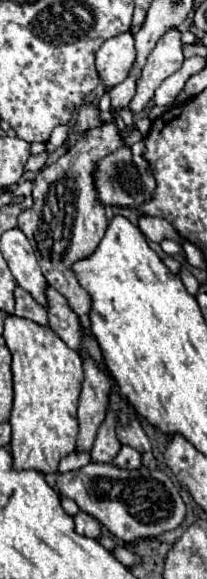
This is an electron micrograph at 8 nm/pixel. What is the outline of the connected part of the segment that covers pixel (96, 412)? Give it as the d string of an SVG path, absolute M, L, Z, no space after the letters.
M83 355L83 369L85 369L85 381L83 391L79 399L79 439L77 439L77 451L91 451L95 443L95 435L99 425L105 419L107 413L107 391L111 389L109 377L87 357Z

